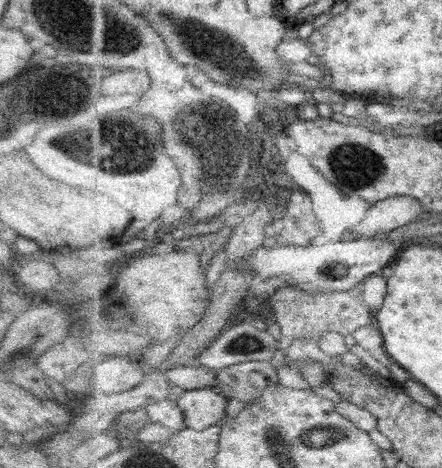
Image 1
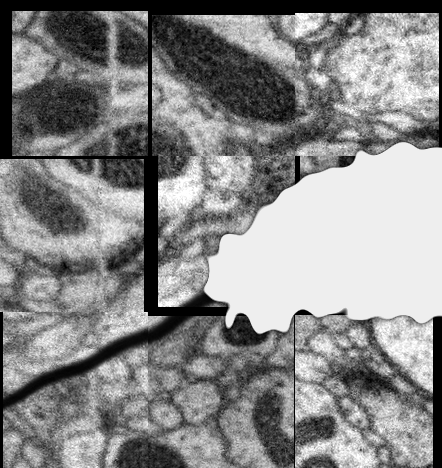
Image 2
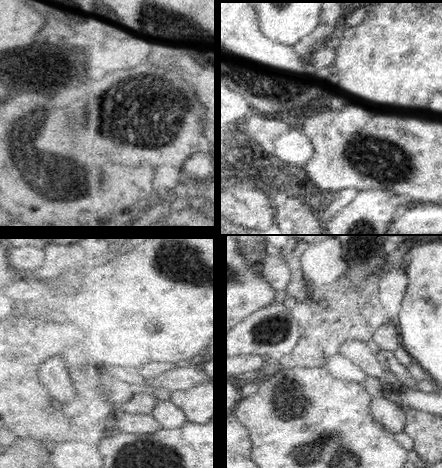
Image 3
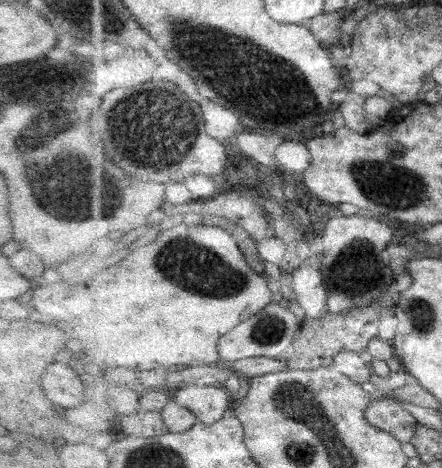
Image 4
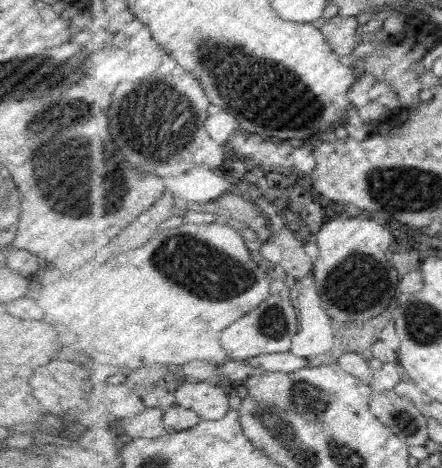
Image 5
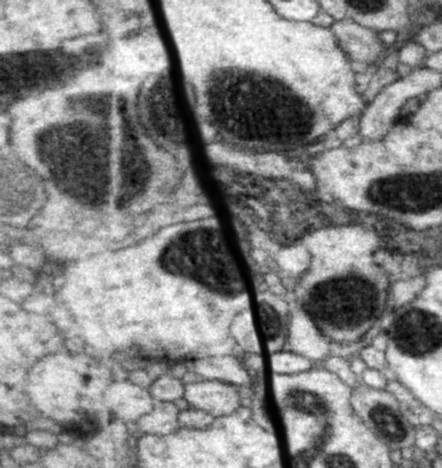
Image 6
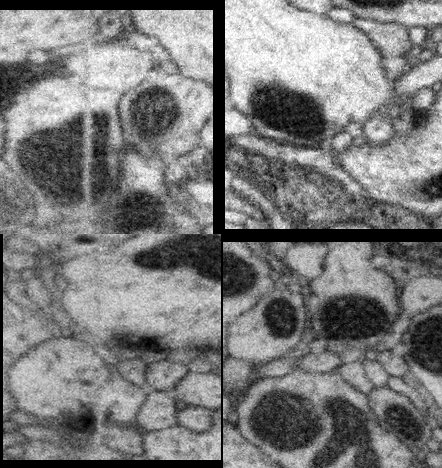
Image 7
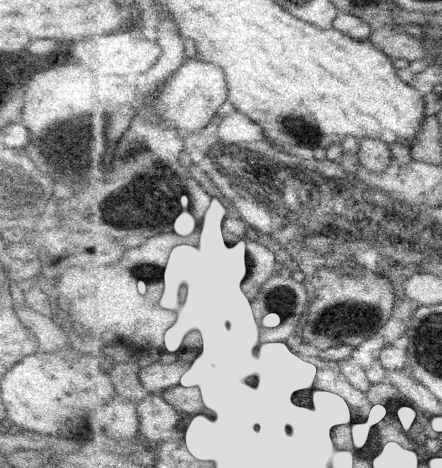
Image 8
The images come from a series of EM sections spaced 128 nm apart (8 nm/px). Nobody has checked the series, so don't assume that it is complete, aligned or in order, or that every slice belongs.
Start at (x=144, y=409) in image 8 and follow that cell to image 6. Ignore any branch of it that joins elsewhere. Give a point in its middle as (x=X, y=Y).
(x=164, y=421)

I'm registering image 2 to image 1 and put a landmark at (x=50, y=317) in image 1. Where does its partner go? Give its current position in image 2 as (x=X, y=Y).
(x=63, y=335)

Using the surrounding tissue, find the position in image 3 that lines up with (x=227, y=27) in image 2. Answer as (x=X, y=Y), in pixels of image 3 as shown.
(x=207, y=13)

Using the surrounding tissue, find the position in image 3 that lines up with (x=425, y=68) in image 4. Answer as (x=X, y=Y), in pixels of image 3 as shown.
(x=419, y=88)

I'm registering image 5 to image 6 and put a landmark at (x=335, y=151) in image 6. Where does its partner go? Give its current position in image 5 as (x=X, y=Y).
(x=346, y=148)

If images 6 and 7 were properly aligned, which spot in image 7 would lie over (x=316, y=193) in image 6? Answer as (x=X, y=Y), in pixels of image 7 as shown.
(x=333, y=183)

